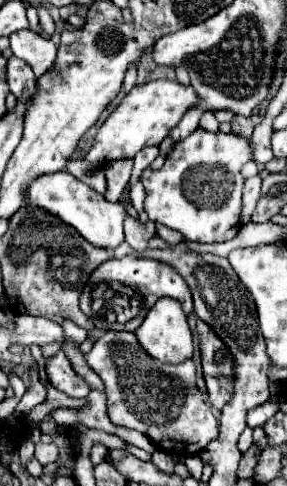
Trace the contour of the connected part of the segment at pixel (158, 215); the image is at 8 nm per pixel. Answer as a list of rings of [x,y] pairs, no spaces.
[[[198,128],[194,134],[188,138],[176,142],[176,146],[168,152],[166,162],[160,170],[146,168],[140,176],[140,182],[144,184],[146,190],[146,200],[144,200],[144,210],[152,222],[160,222],[166,228],[178,230],[186,240],[190,242],[226,242],[234,238],[240,230],[238,214],[240,214],[240,204],[242,204],[242,186],[244,178],[240,174],[240,168],[252,158],[252,144],[238,136],[238,134],[224,134],[224,132],[206,132]]]

